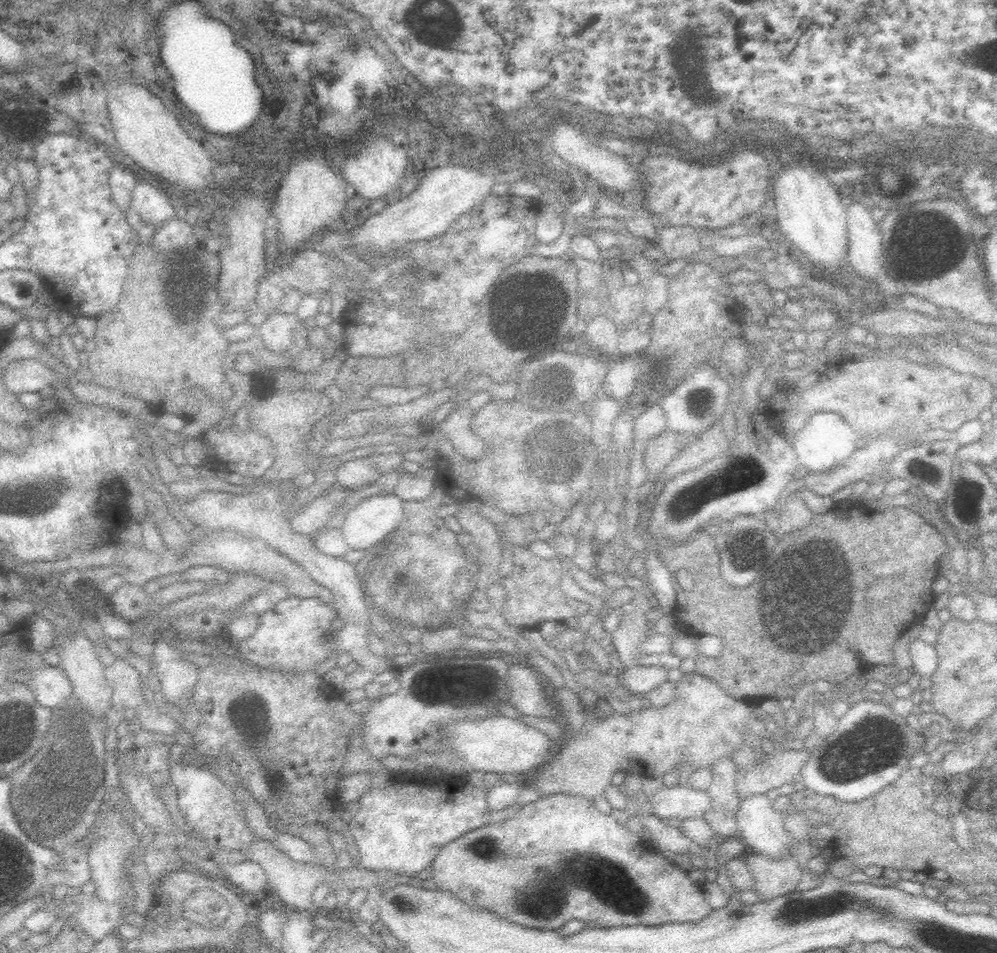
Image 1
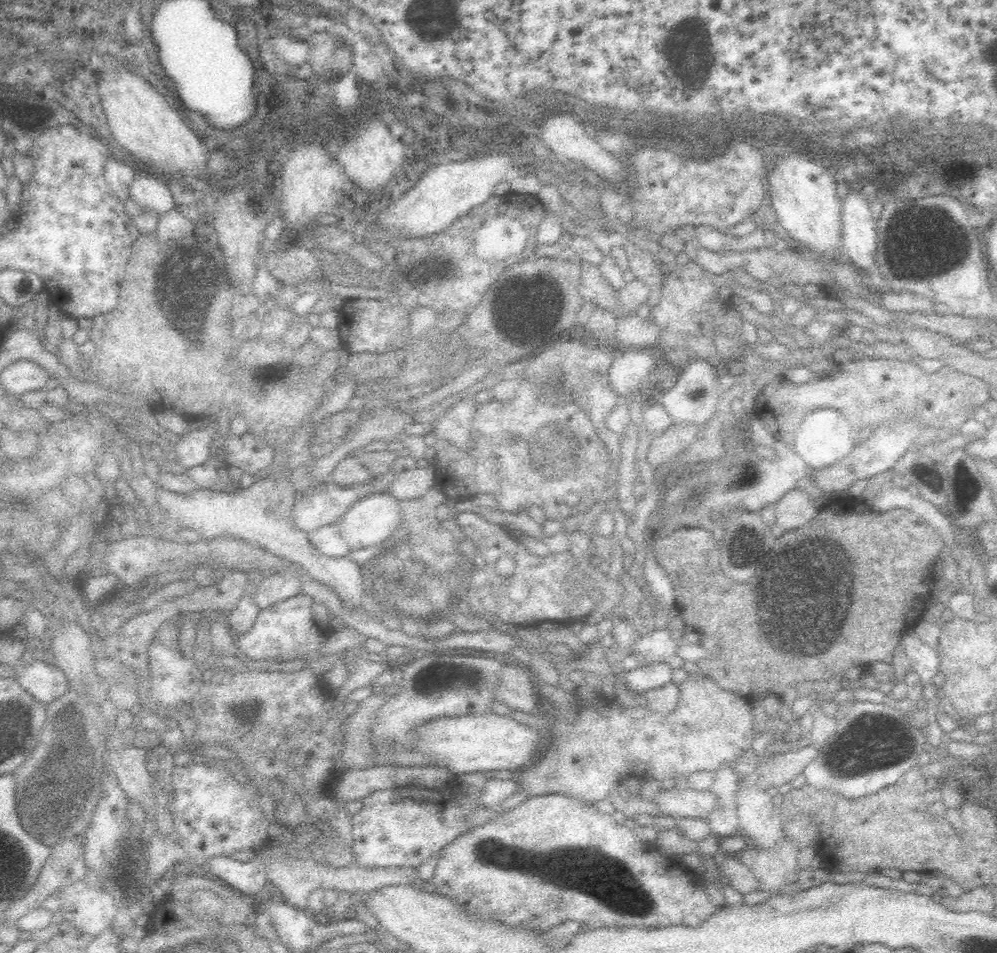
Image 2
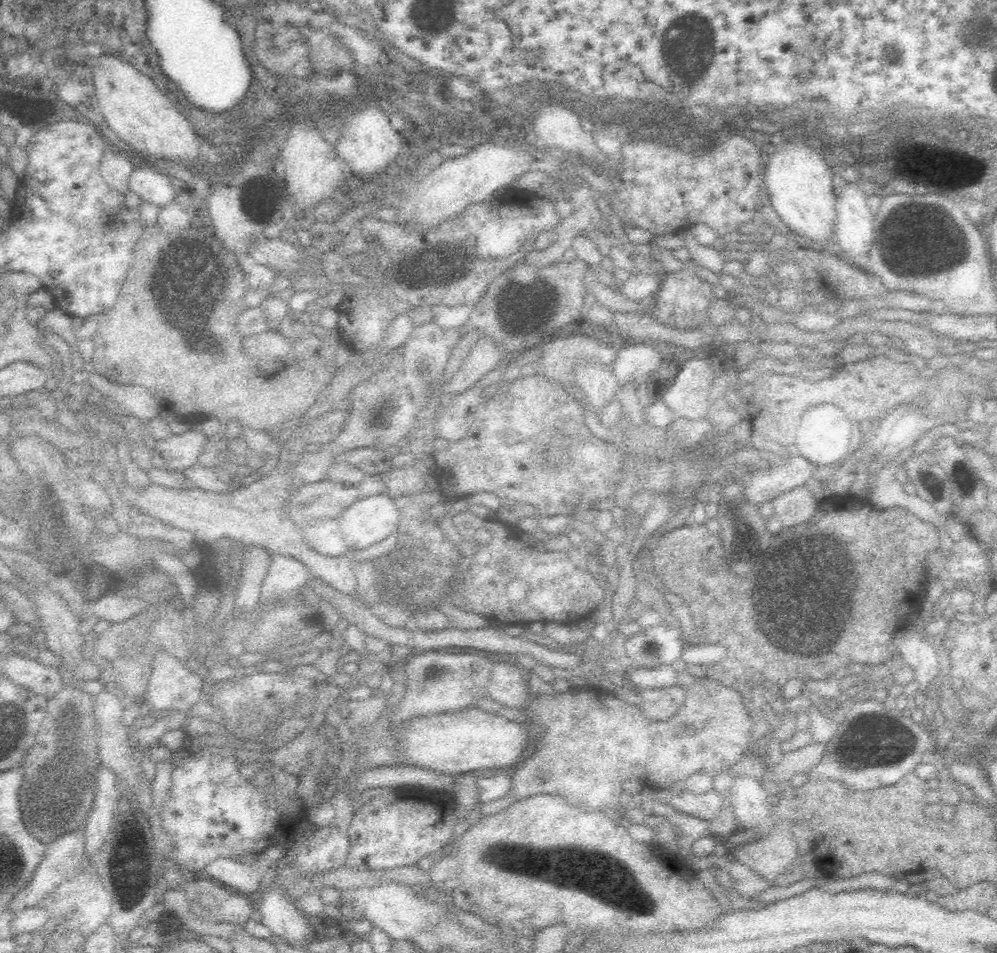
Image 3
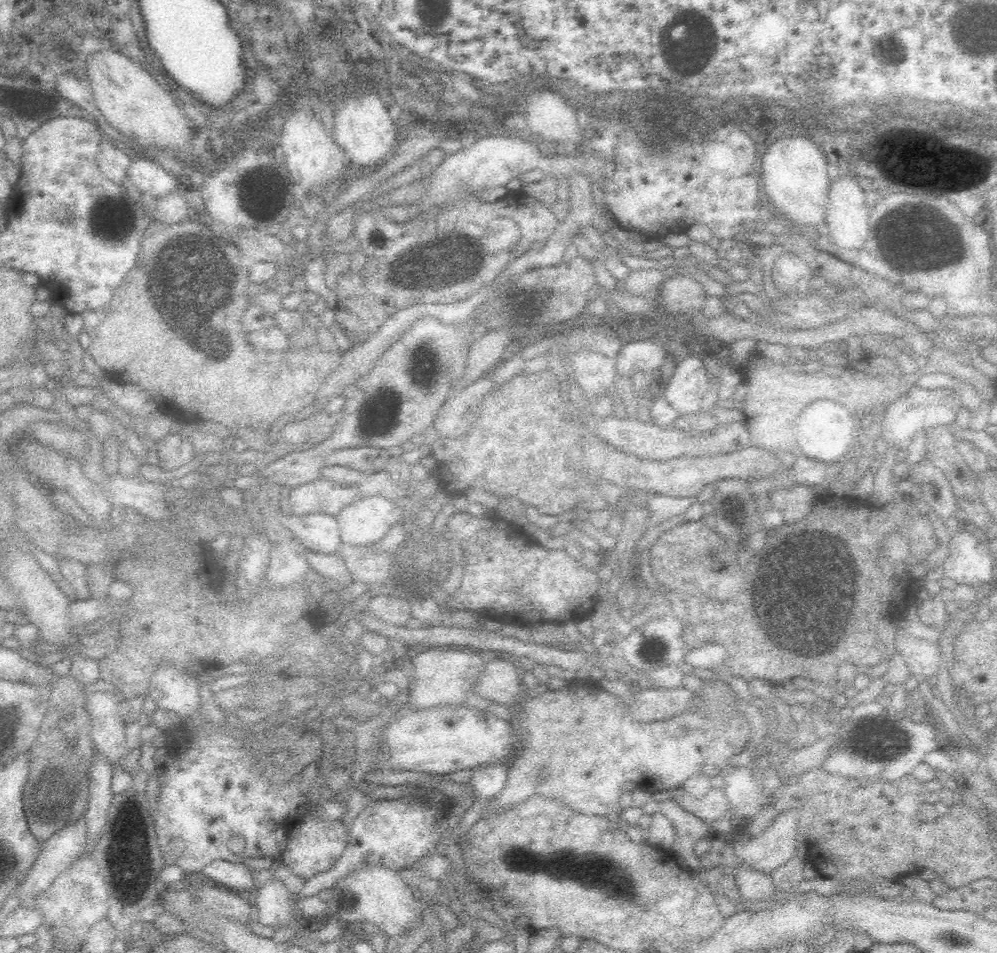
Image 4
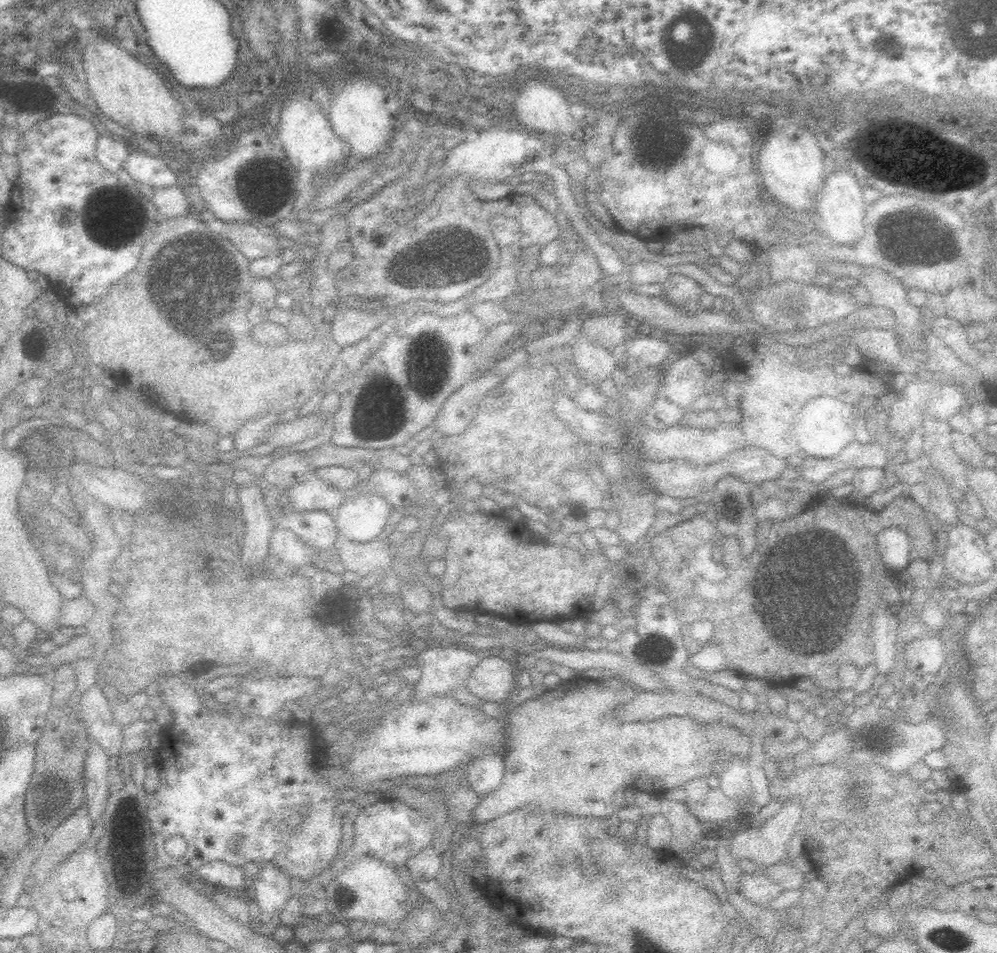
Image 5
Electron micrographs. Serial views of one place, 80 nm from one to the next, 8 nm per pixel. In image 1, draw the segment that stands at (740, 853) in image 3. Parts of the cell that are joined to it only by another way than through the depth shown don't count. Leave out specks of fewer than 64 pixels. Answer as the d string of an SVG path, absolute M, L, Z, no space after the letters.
M752 854L746 858L746 866L754 876L754 890L762 900L772 900L776 896L784 896L796 890L800 882L802 868L794 860L794 856L772 858L762 854Z

